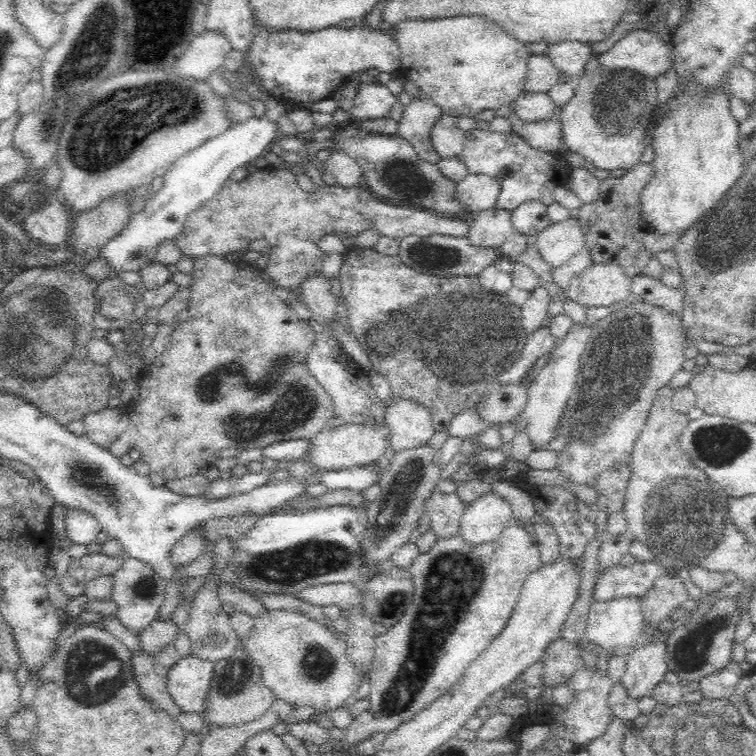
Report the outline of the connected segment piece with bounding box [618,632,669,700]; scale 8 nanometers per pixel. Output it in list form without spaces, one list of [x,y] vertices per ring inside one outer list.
[[[660,632],[650,643],[626,656],[626,668],[618,683],[626,688],[626,693],[632,699],[651,696],[652,690],[663,681],[664,674],[669,671],[665,655],[666,640],[668,640],[668,634]]]

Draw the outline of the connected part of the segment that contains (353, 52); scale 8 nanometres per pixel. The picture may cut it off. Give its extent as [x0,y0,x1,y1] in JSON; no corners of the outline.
[243,8,402,105]

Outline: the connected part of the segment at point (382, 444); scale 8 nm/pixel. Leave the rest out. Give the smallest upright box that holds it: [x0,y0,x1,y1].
[308,421,388,469]

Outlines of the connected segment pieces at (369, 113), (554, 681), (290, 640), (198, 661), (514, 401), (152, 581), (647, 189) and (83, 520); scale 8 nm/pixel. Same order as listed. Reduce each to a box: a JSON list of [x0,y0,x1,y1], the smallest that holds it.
[[349,80,397,122],[541,637,584,686],[240,610,364,715],[167,654,215,717],[478,382,527,424],[110,557,168,632],[639,85,745,235],[64,507,101,544]]

